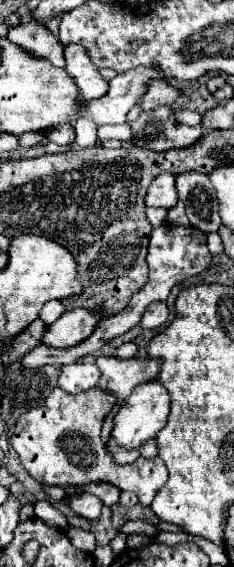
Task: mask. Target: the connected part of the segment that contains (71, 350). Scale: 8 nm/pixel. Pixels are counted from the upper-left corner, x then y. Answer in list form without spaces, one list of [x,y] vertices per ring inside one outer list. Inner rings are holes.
[[[164,223],[156,229],[152,229],[152,235],[150,235],[150,243],[148,243],[148,283],[136,293],[132,295],[128,307],[124,311],[120,311],[118,315],[110,315],[106,319],[102,319],[96,327],[96,331],[80,345],[76,347],[66,347],[66,349],[54,349],[54,347],[48,347],[48,345],[40,345],[36,349],[32,349],[28,355],[22,357],[22,365],[24,367],[42,367],[42,365],[66,365],[66,363],[76,363],[80,357],[86,357],[86,355],[92,355],[96,353],[104,343],[108,343],[110,339],[126,333],[130,327],[138,325],[140,319],[142,319],[142,313],[144,309],[152,303],[152,301],[166,301],[166,297],[170,295],[170,289],[180,283],[182,279],[186,277],[192,277],[192,275],[198,275],[202,273],[204,269],[208,269],[210,265],[210,251],[206,247],[206,235],[202,231],[196,231],[196,227],[176,227],[172,223]]]

